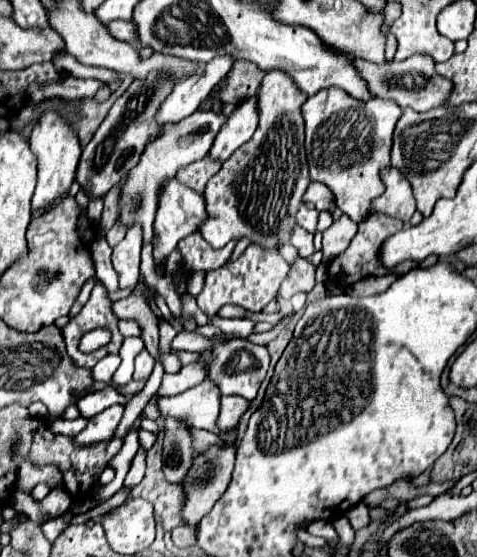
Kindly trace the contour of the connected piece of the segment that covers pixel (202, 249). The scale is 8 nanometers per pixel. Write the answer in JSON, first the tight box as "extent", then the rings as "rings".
{"extent":[178,232,236,276],"rings":[[[196,232],[192,236],[186,236],[184,240],[178,242],[178,250],[182,254],[182,272],[184,276],[190,276],[198,270],[216,270],[220,268],[228,256],[232,254],[236,242],[228,244],[228,248],[220,248],[220,250],[214,250],[210,244],[206,244],[206,240]]]}

